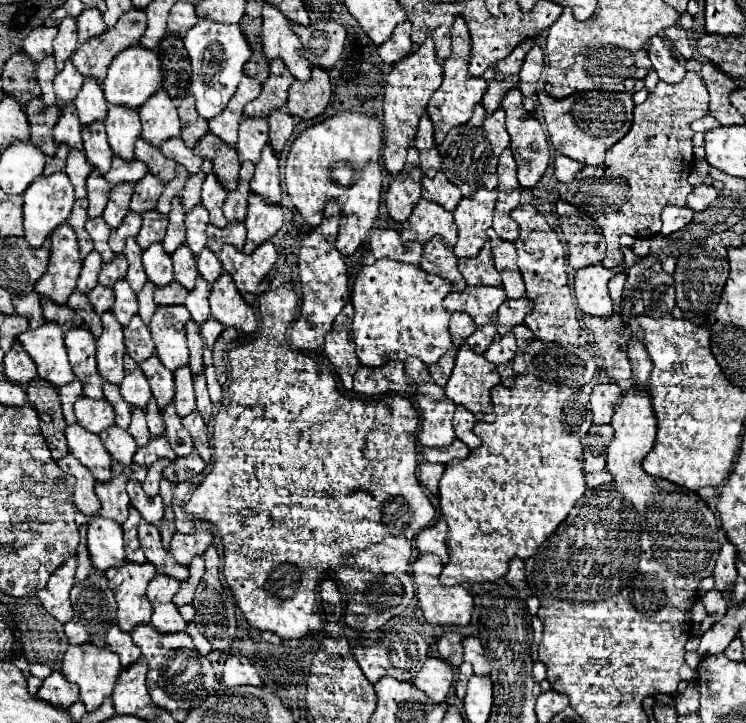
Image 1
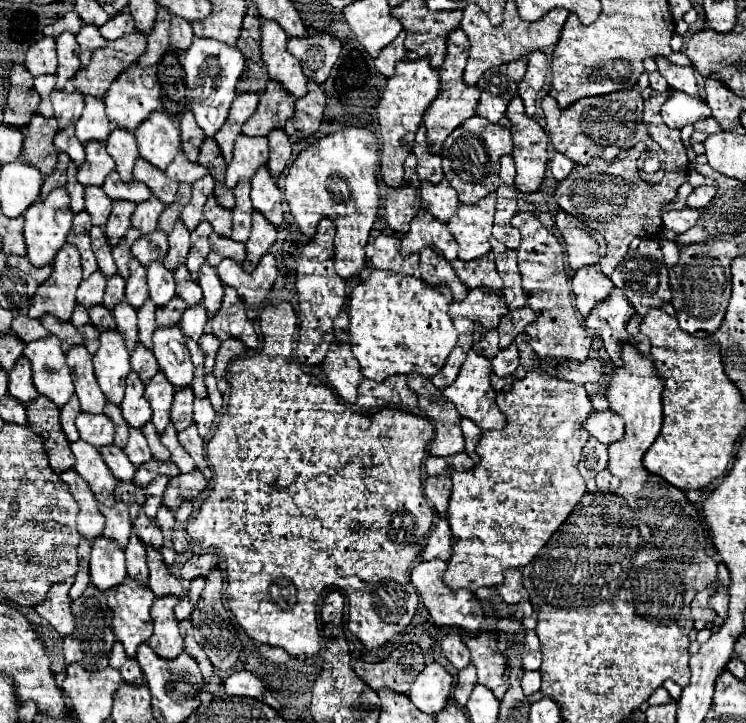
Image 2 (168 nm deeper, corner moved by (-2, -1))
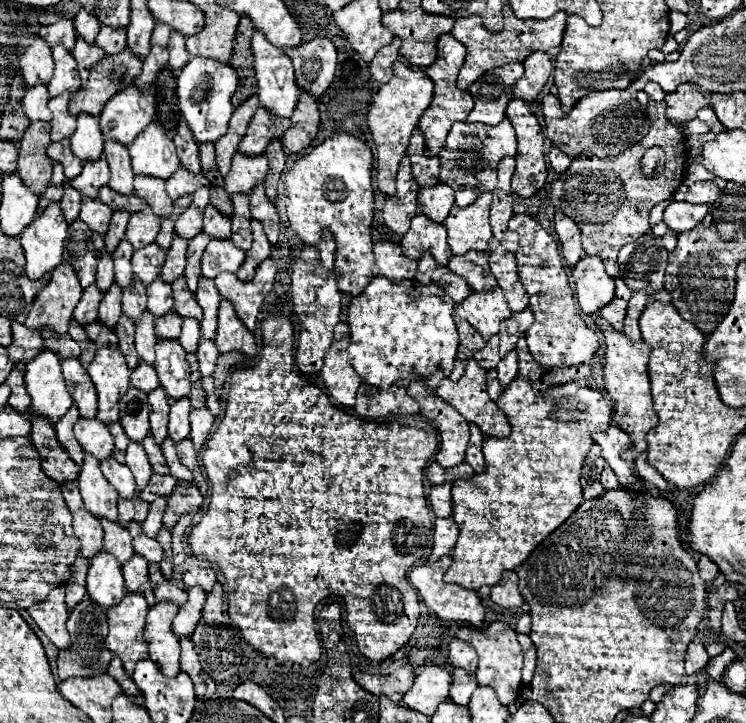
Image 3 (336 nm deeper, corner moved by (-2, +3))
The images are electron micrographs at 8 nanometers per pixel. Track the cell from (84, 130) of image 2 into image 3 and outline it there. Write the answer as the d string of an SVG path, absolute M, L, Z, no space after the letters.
M78 113L78 129L70 137L72 151L82 161L94 161L102 157L104 149L104 135L100 133L98 117L92 117L88 113Z

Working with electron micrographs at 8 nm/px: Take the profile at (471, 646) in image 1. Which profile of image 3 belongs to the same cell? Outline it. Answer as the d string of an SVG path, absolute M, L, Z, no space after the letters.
M494 621L494 623L490 623L484 629L460 627L456 637L466 641L466 643L470 643L476 649L476 653L478 653L478 659L480 659L478 661L478 671L476 671L478 685L492 687L496 691L500 703L502 705L510 705L518 697L518 691L522 687L522 677L520 677L520 671L522 671L522 649L520 649L520 643L516 639L516 631L504 621Z

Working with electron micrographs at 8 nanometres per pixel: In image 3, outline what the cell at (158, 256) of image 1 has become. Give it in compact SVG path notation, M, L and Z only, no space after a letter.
M156 277L152 285L146 287L148 293L148 311L156 317L172 311L172 285L166 283L162 277Z

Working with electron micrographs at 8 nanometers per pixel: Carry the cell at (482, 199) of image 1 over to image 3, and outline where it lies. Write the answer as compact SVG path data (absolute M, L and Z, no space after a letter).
M482 193L472 205L458 207L454 205L450 215L444 221L448 229L448 245L454 255L464 255L468 251L488 251L490 231L490 201L492 193Z

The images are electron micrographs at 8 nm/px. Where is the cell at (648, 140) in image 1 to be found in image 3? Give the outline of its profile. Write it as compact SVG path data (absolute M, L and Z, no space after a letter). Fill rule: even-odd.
M648 101L646 107L648 119L650 119L650 133L646 137L646 143L640 143L640 147L630 147L622 155L600 159L594 153L584 151L576 159L572 159L572 165L552 183L550 189L550 201L552 205L574 219L582 231L582 247L588 255L598 255L606 267L606 271L616 277L618 275L618 263L616 255L618 251L630 243L642 237L648 227L648 215L654 205L660 201L672 199L676 189L684 181L684 165L686 165L686 147L682 133L666 119L666 105L664 101ZM650 145L660 145L666 153L666 167L664 173L646 179L640 173L640 159L642 153L636 153L636 149L644 151Z

